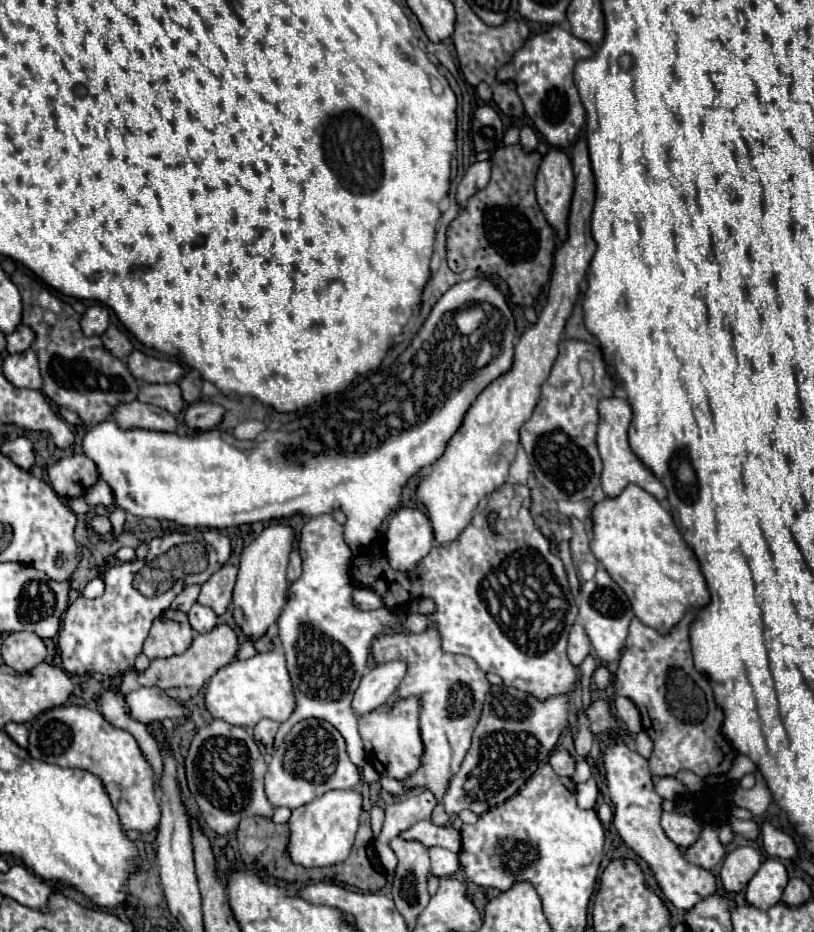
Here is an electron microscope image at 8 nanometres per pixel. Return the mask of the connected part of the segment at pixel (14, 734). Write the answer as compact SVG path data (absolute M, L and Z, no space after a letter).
M7 723L5 725L5 731L7 735L19 745L19 747L27 747L27 727L21 725L21 723Z

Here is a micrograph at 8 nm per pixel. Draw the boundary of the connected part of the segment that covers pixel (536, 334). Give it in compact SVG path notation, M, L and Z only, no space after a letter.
M577 139L571 161L575 171L575 193L569 215L569 237L555 253L547 305L543 307L537 323L529 327L515 345L515 359L511 369L481 391L481 395L465 413L461 427L449 439L445 453L419 481L417 497L429 511L435 529L435 541L439 545L451 543L473 519L479 501L507 481L509 467L519 445L519 429L531 417L531 411L539 399L541 385L557 359L557 345L565 329L565 321L571 315L573 303L579 295L579 283L593 259L595 241L591 237L591 213L595 203L595 177L591 171L585 139Z

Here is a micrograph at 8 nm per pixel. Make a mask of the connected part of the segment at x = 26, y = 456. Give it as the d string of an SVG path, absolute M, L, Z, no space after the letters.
M17 437L13 441L7 441L1 447L1 453L5 457L9 457L15 465L19 465L21 469L29 471L35 463L35 453L33 453L33 443L27 437Z

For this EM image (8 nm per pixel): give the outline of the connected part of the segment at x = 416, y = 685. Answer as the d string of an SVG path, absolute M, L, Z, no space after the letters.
M427 629L423 633L397 633L379 637L373 643L373 657L377 663L405 661L409 669L397 689L397 697L415 695L421 705L421 737L425 745L423 763L407 781L401 781L401 785L427 787L435 793L437 799L441 799L449 779L459 771L459 765L465 759L491 683L473 659L465 655L443 653L441 637L435 629Z

